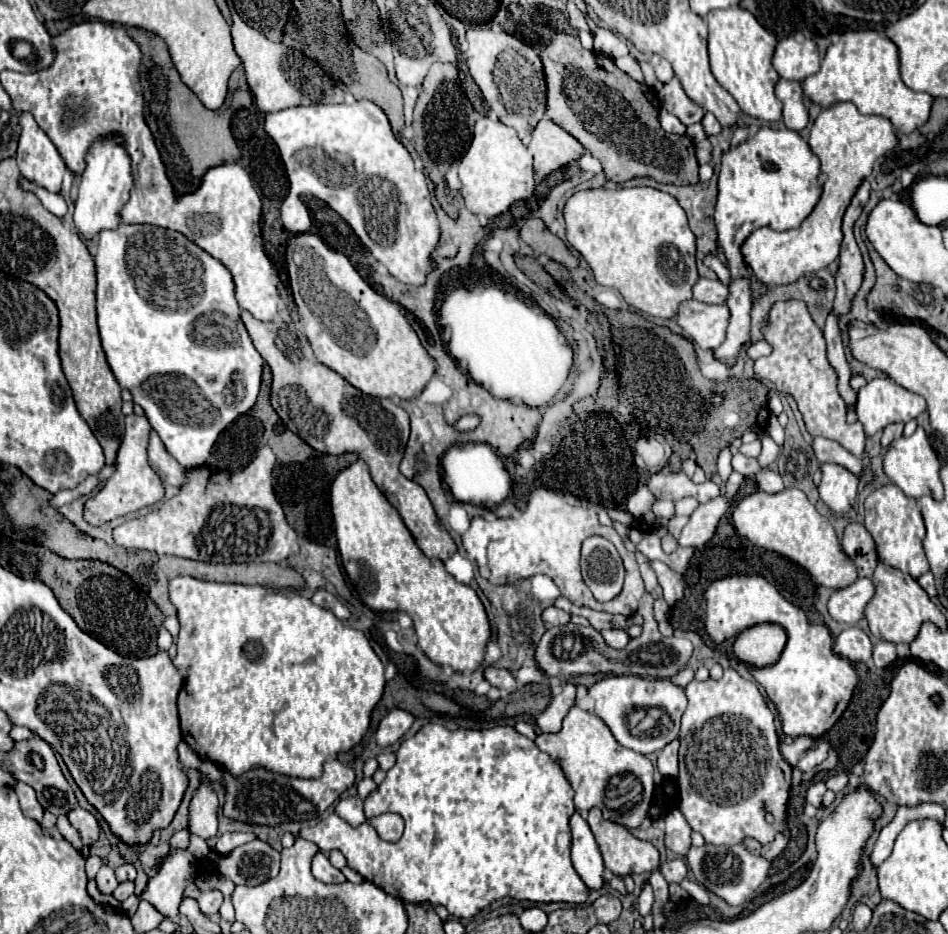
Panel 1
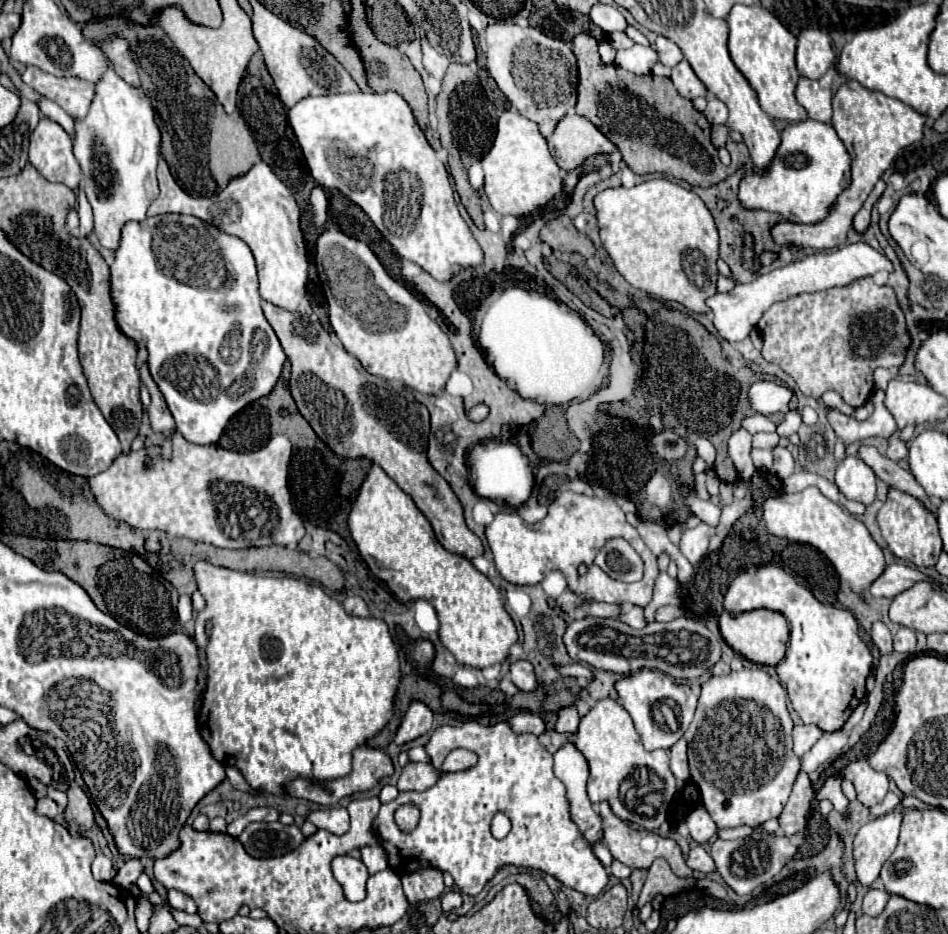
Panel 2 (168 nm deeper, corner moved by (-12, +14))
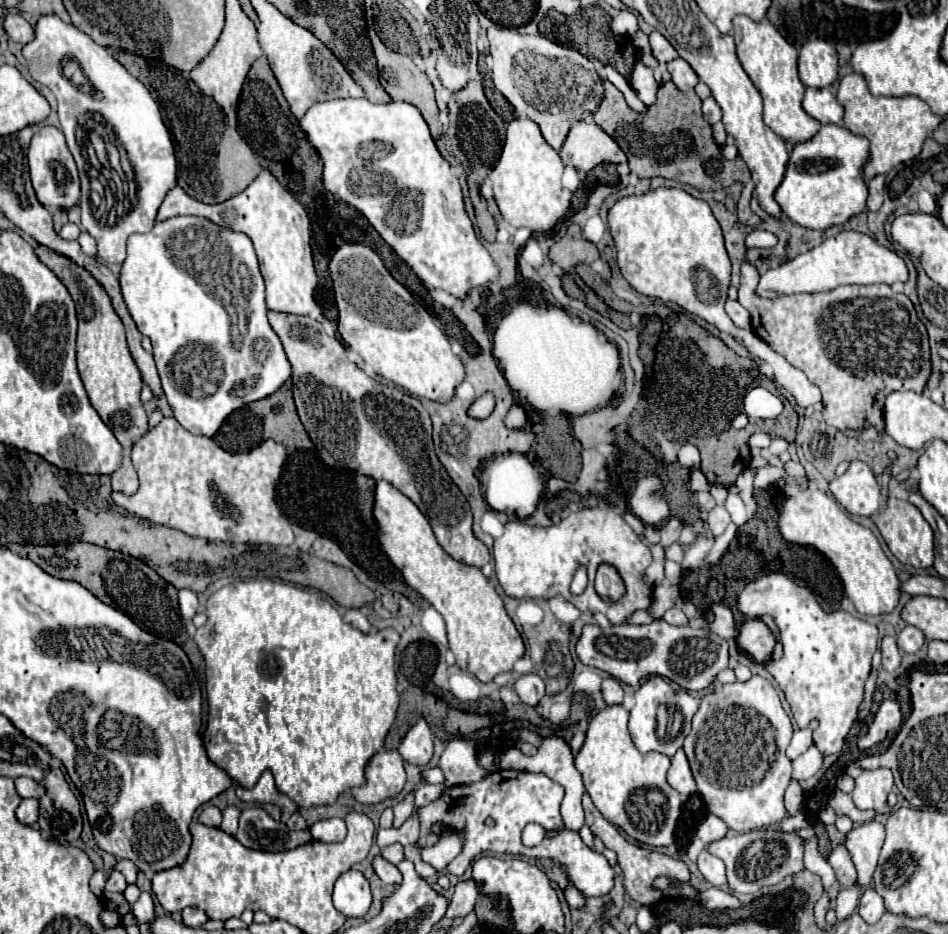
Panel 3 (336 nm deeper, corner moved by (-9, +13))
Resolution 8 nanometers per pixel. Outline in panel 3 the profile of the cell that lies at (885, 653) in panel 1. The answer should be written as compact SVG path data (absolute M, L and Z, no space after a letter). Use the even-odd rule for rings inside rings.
M905 626L899 634L897 634L897 644L903 652L907 654L915 654L923 644L925 644L925 634L915 628L915 626Z

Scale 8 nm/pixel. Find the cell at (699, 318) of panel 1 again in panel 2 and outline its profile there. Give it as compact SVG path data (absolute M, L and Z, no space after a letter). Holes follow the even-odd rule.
M868 243L842 245L840 249L832 249L830 253L808 255L802 261L774 269L766 275L760 275L752 283L746 283L746 285L736 283L736 287L730 293L714 293L714 297L708 297L706 305L714 313L714 327L718 329L718 335L722 339L730 343L744 341L750 335L750 331L756 329L760 317L772 303L784 301L798 293L812 293L812 291L824 291L832 287L844 287L852 283L854 279L874 275L876 271L882 271L882 269L892 271L892 263L882 253L872 249Z

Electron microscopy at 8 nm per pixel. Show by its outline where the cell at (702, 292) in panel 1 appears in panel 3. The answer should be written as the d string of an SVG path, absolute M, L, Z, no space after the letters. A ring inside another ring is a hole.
M729 300L727 306L725 306L725 310L727 310L729 318L731 318L739 328L743 328L743 330L751 330L751 316L749 316L749 312L747 312L739 302Z

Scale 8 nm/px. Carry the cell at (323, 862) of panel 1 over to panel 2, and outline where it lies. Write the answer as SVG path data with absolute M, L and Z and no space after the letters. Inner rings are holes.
M338 855L332 861L332 871L338 883L344 887L346 899L360 901L364 899L364 885L368 879L366 865L352 855Z

